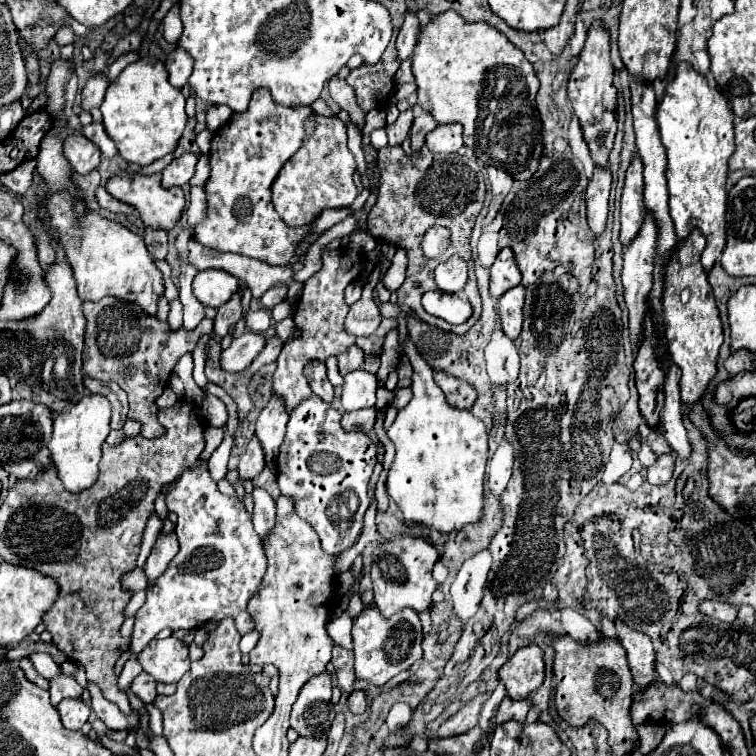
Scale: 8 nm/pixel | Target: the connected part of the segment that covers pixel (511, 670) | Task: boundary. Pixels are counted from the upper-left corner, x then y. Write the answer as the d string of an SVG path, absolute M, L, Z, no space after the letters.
M528 645L518 649L500 667L498 677L510 699L526 699L544 681L544 655L540 647Z

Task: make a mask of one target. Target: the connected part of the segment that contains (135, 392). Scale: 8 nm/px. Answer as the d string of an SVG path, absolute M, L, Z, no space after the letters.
M104 297L96 303L84 301L82 307L86 317L84 375L118 383L128 393L128 417L142 423L140 435L148 439L162 435L162 425L156 421L158 407L154 405L154 401L168 387L168 377L178 359L184 353L194 351L198 339L212 331L212 319L204 319L194 333L182 329L174 333L170 331L168 323L162 323L156 317L148 317L138 305L126 303L122 299Z

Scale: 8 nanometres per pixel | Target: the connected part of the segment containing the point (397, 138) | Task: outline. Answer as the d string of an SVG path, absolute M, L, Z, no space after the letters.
M406 111L406 113L400 113L398 121L394 125L386 125L386 133L388 133L388 145L392 147L398 147L402 145L402 141L408 137L408 131L410 131L410 123L412 123L414 115L412 111Z

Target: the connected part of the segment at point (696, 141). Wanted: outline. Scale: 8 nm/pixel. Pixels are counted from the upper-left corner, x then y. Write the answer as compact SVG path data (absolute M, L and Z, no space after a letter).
M678 63L674 65L674 77L666 83L664 97L656 105L656 121L660 129L662 145L666 147L668 155L668 167L666 167L666 179L668 179L668 205L670 205L670 217L674 221L674 229L678 237L686 237L690 233L690 227L698 227L702 235L706 237L706 249L702 251L702 265L706 271L712 269L714 261L720 257L724 245L726 245L726 171L728 171L728 159L734 153L734 125L732 125L734 113L728 107L726 95L718 87L710 87L708 79L698 73L690 63Z

